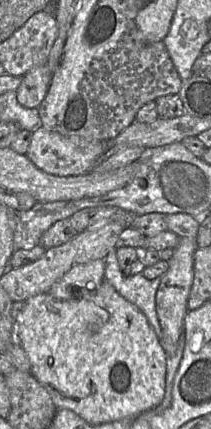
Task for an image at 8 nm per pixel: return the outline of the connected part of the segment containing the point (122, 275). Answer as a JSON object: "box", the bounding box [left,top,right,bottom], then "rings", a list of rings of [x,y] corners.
{"box":[103,248,162,341],"rings":[[[112,248],[103,260],[106,264],[105,279],[120,295],[139,308],[161,341],[162,327],[156,310],[156,293],[160,278],[150,280],[141,273],[130,275],[129,267],[122,270],[115,248]]]}

